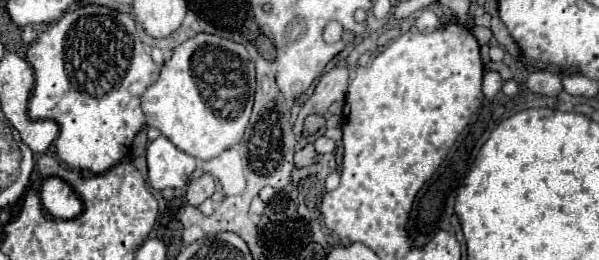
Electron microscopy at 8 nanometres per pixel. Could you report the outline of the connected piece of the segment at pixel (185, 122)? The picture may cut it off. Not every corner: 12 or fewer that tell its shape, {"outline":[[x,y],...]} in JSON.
{"outline":[[198,34],[142,94],[148,126],[206,162],[242,140],[254,64]]}

